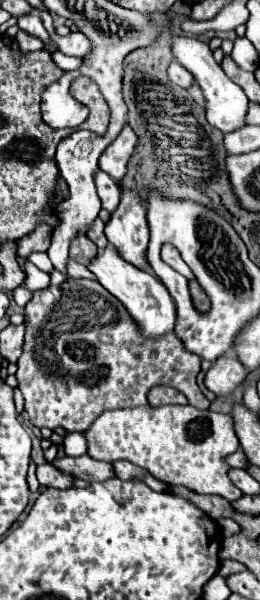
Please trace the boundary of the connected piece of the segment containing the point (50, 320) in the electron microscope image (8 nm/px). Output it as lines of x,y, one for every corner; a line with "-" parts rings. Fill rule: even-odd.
67,279
59,287
47,287
35,291
25,305
25,345
23,355
17,361
17,381
25,399
25,411
35,427
65,427
67,431
85,433
91,423
109,409
145,407
147,393
157,385
171,385
181,391
189,405
207,409
209,401
197,385
197,373
201,371
201,357
189,353
177,335
165,335
161,341
143,339
135,321
125,307
105,289
99,281

